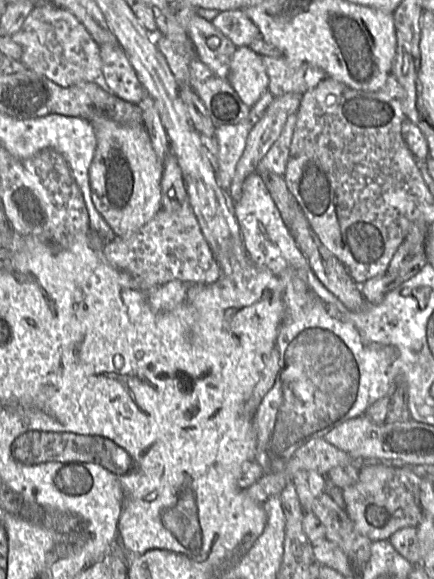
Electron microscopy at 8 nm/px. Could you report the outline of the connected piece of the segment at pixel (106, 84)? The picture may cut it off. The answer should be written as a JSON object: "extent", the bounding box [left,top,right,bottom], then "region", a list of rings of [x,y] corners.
{"extent":[98,43,144,105],"region":[[[106,43],[100,46],[102,75],[98,84],[118,98],[140,105],[144,90],[126,53],[118,44]]]}

